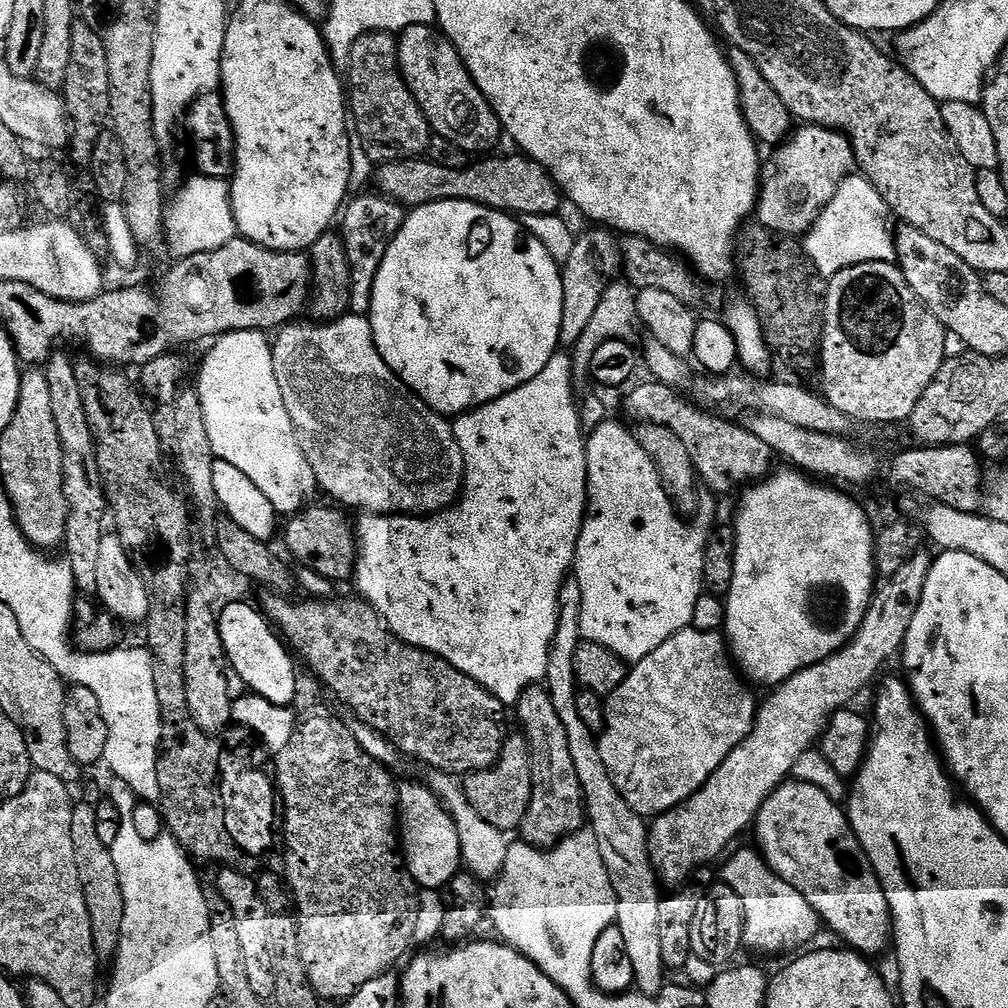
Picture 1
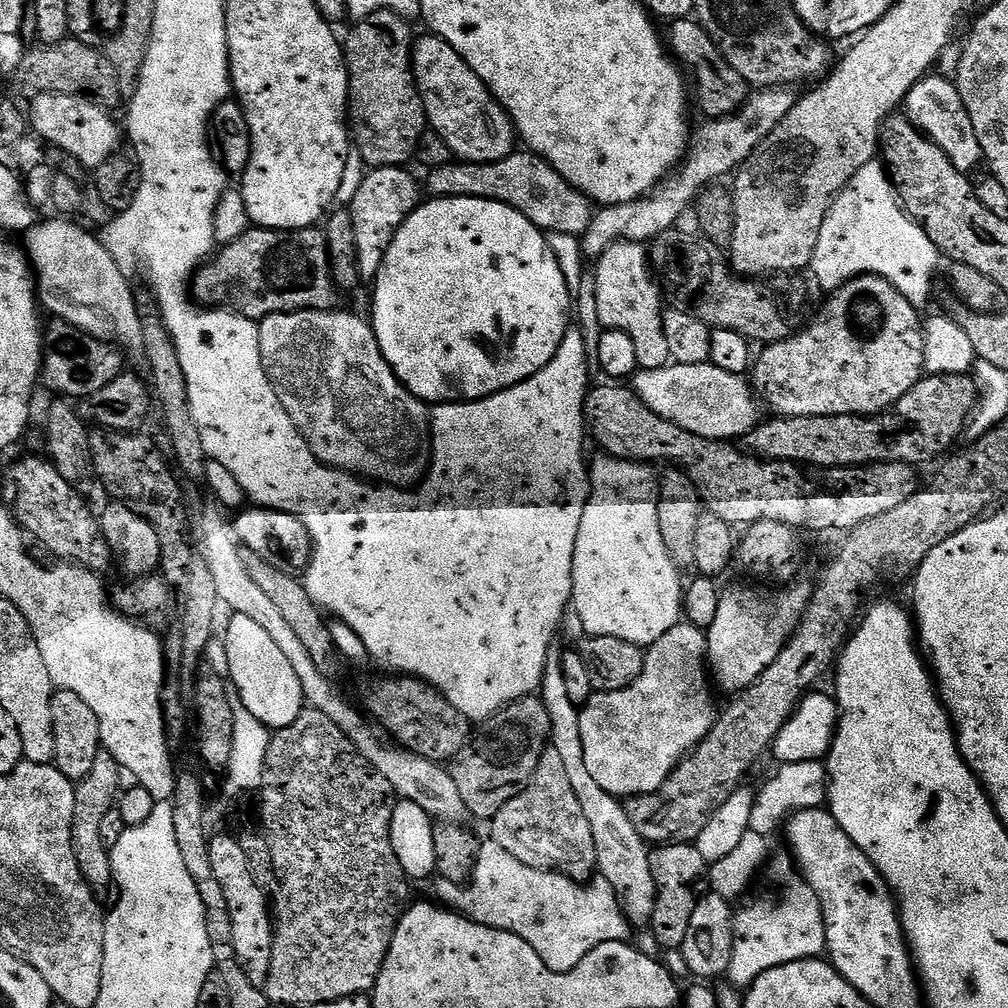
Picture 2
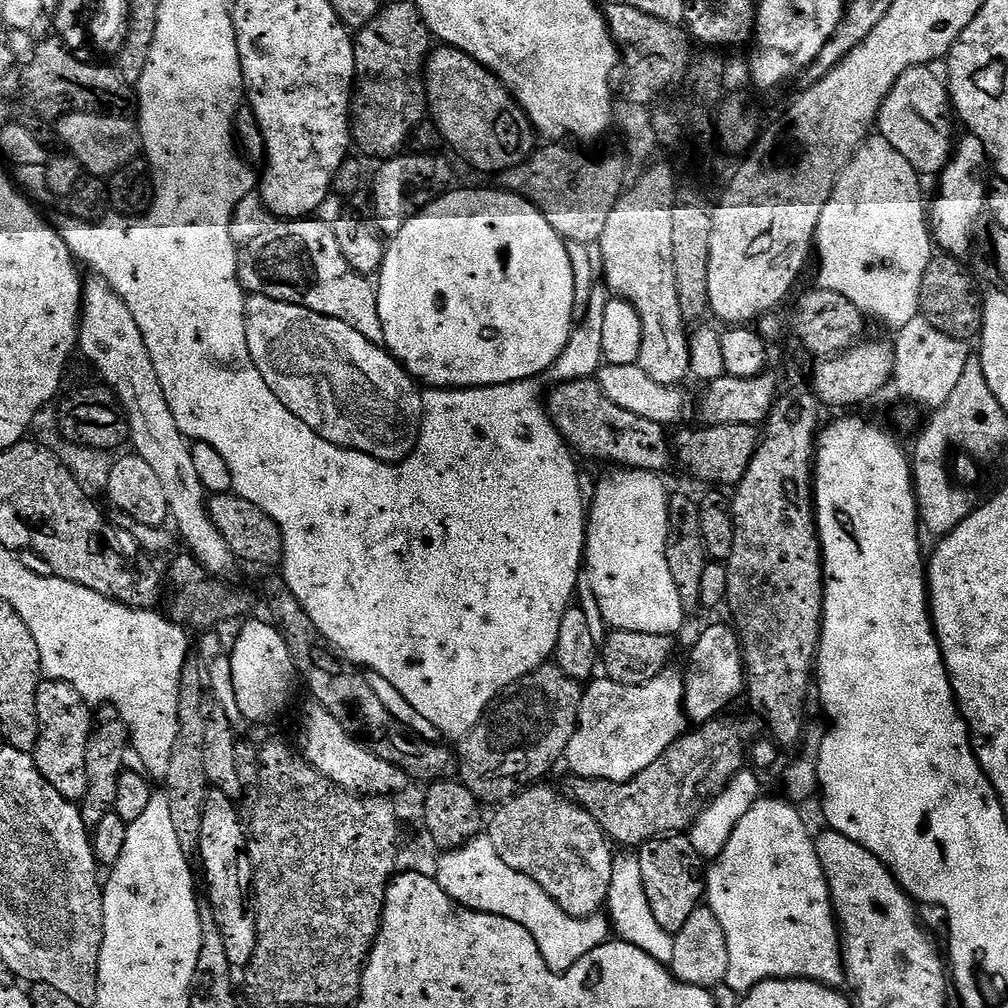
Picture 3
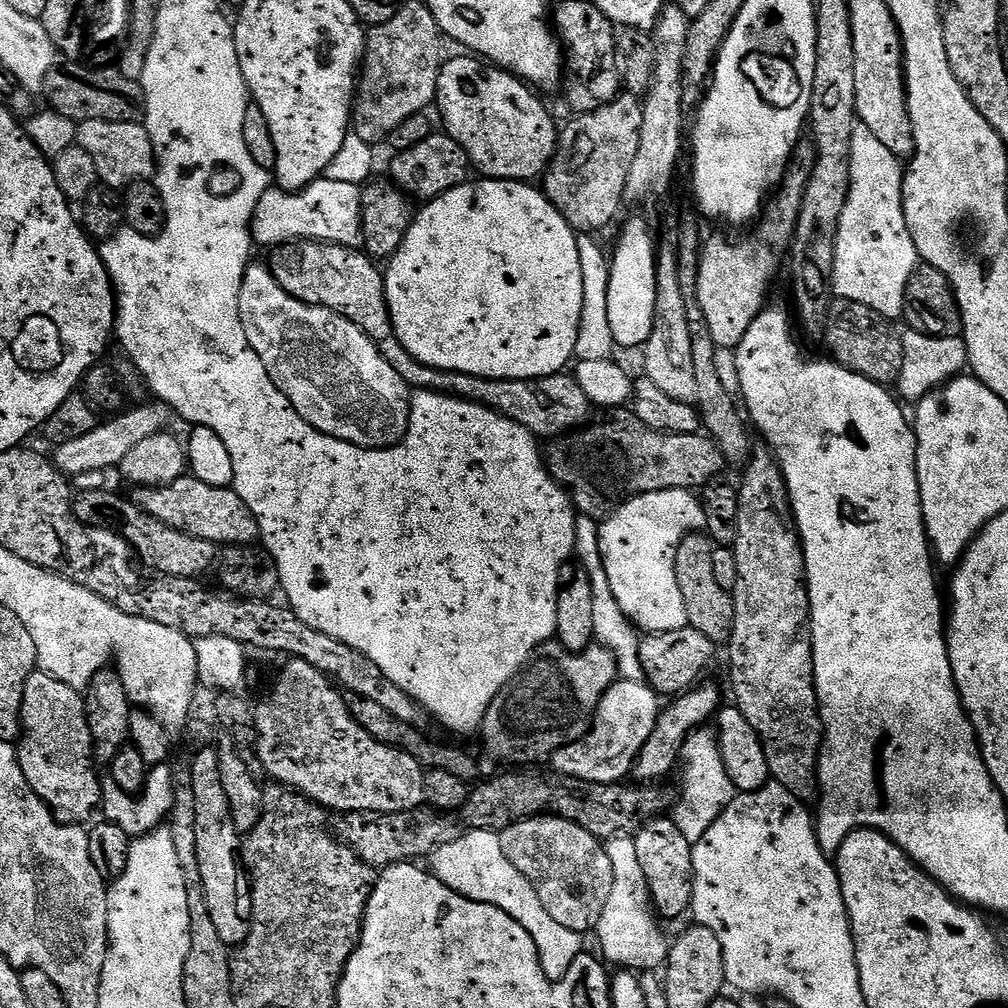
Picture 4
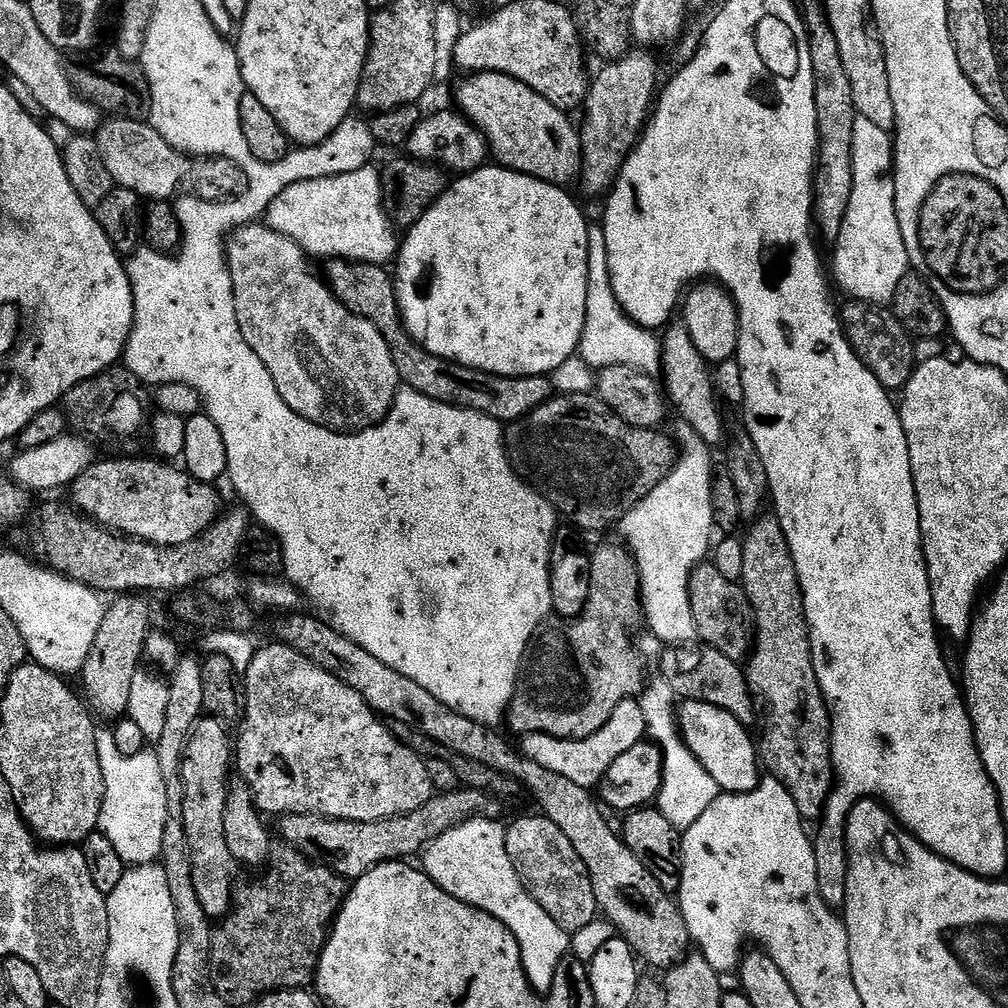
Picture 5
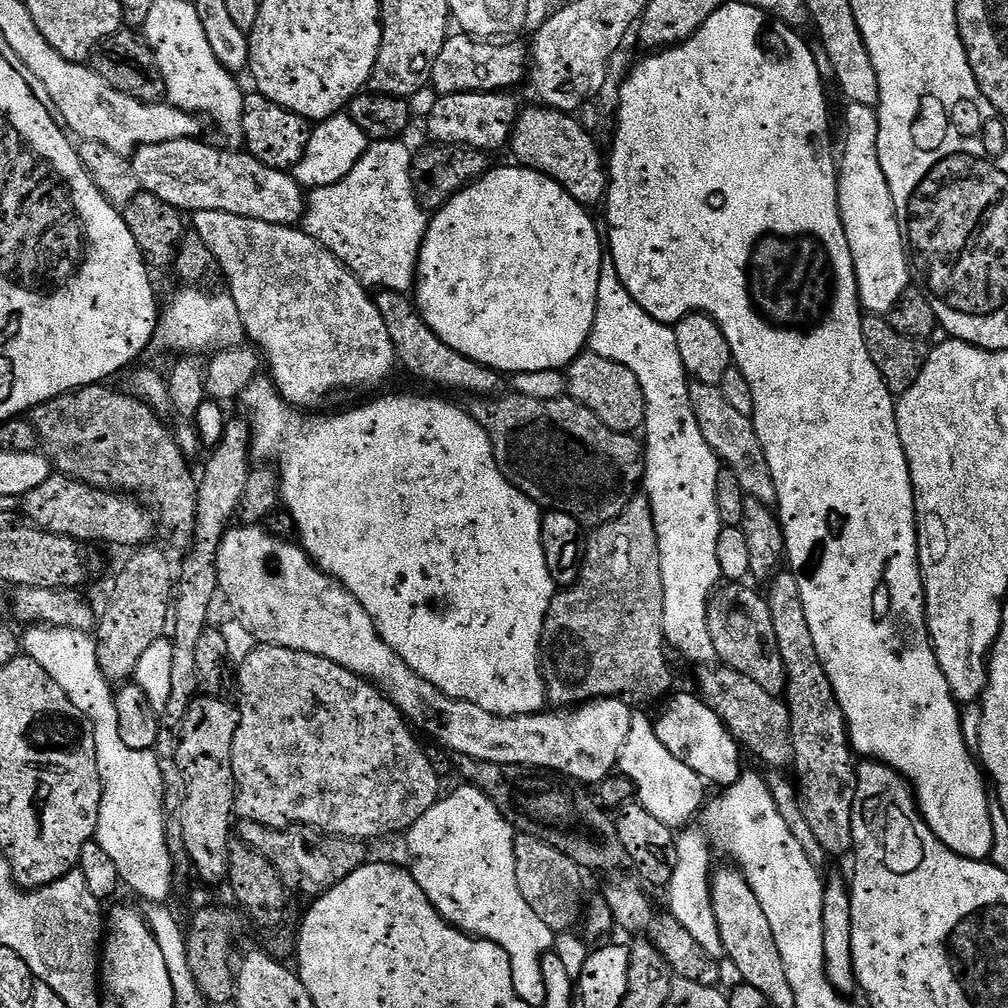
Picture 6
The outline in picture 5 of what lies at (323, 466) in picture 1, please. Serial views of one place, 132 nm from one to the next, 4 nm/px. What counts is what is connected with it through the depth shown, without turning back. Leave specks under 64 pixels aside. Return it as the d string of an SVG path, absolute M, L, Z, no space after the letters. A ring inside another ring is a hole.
M253 222L245 227L237 228L235 232L231 233L226 244L226 255L232 279L234 310L238 314L238 326L242 330L242 338L246 338L246 346L250 346L250 350L254 350L254 354L258 354L258 358L262 358L262 366L266 366L266 370L270 370L270 378L274 378L274 386L278 386L278 394L282 394L286 406L290 406L290 410L294 410L302 418L314 422L319 428L329 428L332 432L347 432L349 434L365 432L368 428L381 424L392 410L396 394L401 391L402 381L398 374L398 366L394 366L390 346L386 346L386 338L382 338L382 334L378 334L376 327L366 318L354 314L332 293L331 288L321 277L319 280L312 273L313 261L308 253L300 249L298 242L286 238L286 234L278 234L263 223Z

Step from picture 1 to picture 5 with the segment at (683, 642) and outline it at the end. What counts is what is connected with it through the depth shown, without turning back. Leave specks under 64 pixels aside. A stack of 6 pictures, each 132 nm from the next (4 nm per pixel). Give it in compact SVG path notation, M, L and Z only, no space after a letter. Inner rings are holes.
M639 699L627 700L614 710L610 722L602 726L590 738L585 740L556 740L552 736L525 736L522 740L522 751L538 766L546 766L546 770L554 770L554 774L562 774L562 778L570 778L570 782L578 782L578 786L595 789L607 776L610 766L614 766L614 758L622 758L626 750L641 743L649 731L648 719L644 717L644 704Z

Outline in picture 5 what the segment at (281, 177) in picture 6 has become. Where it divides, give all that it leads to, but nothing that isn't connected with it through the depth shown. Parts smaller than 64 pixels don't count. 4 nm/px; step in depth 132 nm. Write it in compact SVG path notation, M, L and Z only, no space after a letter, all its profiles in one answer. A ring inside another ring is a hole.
M109 119L107 122L101 123L94 139L98 142L102 160L106 162L106 168L110 170L113 181L119 187L134 190L148 202L171 201L177 195L175 192L179 188L184 188L187 184L194 183L195 180L200 184L208 183L212 188L232 188L236 184L236 176L238 180L237 169L228 162L200 162L197 163L200 165L195 168L192 165L195 163L189 157L178 151L174 146L170 146L170 142L166 142L166 138L162 138L162 134L158 134L158 130L153 128L151 123L142 120Z

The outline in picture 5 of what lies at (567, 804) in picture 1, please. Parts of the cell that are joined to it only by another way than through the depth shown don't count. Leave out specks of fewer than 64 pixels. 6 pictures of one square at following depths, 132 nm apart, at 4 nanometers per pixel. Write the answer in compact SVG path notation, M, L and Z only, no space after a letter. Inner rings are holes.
M535 815L520 818L505 829L507 853L532 900L538 902L565 933L582 931L597 921L600 912L589 871L566 834L543 815Z

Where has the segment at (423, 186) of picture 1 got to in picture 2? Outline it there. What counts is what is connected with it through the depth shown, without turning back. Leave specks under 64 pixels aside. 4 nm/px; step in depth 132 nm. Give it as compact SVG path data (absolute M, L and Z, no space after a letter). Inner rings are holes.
M514 150L498 162L470 164L453 162L427 173L426 188L436 198L482 198L502 202L526 217L535 228L547 234L570 234L580 238L590 226L594 205L578 189L570 186L554 166L527 150Z

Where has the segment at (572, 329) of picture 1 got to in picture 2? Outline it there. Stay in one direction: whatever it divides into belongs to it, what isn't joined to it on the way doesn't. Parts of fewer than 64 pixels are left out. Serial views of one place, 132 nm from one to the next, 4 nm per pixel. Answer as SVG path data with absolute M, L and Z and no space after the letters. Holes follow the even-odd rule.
M780 85L774 88L763 88L753 91L748 100L739 110L730 116L715 117L705 121L696 132L693 133L691 144L685 153L684 163L673 169L668 176L661 181L657 181L650 196L636 199L634 202L605 205L593 213L590 226L580 237L581 248L585 259L597 260L610 245L616 244L619 240L634 241L636 243L647 243L662 233L675 227L680 216L695 203L697 197L709 184L723 179L724 175L735 173L741 165L748 160L750 154L754 152L758 145L767 138L770 133L781 124L786 114L793 109L798 99L797 93L791 87Z

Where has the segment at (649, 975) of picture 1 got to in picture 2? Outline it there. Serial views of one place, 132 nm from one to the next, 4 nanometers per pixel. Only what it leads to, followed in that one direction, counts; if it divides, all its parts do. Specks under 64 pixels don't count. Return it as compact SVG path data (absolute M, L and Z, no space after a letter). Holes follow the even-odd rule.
M549 655L538 695L550 714L550 745L556 748L562 757L575 797L582 804L583 813L590 822L591 833L594 834L594 847L597 850L596 866L599 875L614 890L620 909L624 911L629 924L651 925L656 901L656 874L650 870L649 845L634 828L634 822L630 822L627 807L622 803L621 797L612 796L606 790L602 790L602 786L598 786L598 781L591 776L590 769L586 766L586 750L582 748L580 708L574 702L570 702L570 694L566 690L564 662L559 655Z

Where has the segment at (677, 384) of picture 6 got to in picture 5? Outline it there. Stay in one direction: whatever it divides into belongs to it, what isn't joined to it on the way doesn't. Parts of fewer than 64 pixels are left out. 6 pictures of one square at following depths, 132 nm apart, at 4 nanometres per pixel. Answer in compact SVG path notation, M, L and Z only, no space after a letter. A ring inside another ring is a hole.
M589 227L586 322L582 330L578 354L593 370L609 368L610 366L626 366L633 372L645 372L648 376L659 377L662 372L661 343L661 337L653 329L643 328L641 324L635 324L620 308L610 278L606 234L603 227ZM700 442L695 446L683 449L670 475L618 525L640 571L643 619L664 646L688 646L697 639L688 587L692 571L709 559L714 548L712 456L709 445Z

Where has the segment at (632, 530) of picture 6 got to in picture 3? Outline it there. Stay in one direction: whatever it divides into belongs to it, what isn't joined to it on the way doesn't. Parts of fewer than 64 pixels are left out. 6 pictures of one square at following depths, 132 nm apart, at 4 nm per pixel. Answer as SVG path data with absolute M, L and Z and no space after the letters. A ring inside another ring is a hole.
M549 662L535 668L530 674L523 676L505 688L495 700L489 704L484 717L466 734L458 744L458 780L476 796L480 802L489 800L492 806L512 799L521 790L535 785L556 763L565 759L570 738L574 738L574 730L578 726L578 710L584 697L581 681L562 674L556 663Z

